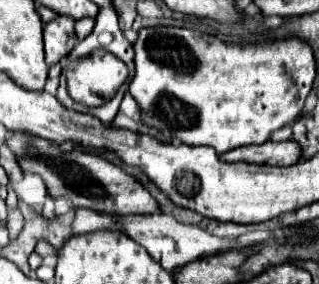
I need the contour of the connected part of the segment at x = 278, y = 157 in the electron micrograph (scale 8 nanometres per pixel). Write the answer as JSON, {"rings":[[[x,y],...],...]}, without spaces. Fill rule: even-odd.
{"rings":[[[267,141],[263,145],[245,145],[221,155],[227,163],[257,163],[257,165],[295,165],[301,159],[301,147],[295,141]]]}

